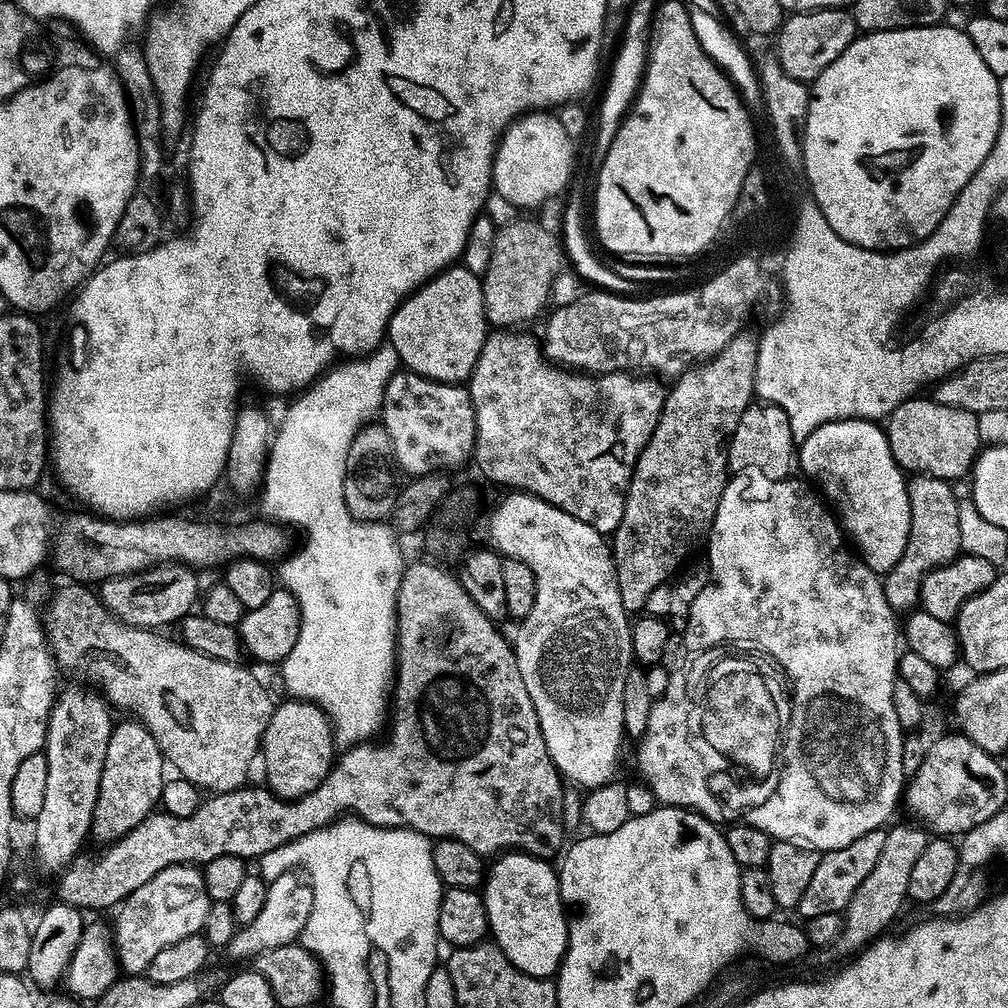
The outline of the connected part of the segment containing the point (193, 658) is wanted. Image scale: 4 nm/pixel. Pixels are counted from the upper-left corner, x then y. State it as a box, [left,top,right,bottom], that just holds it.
[43,582,274,794]

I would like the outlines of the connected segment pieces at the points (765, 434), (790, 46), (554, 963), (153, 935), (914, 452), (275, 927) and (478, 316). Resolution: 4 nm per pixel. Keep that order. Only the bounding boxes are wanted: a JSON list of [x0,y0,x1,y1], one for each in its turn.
[[728,403,794,480],[774,8,858,82],[482,850,568,978],[111,864,209,974],[886,398,982,482],[226,870,312,960],[386,266,490,384]]

